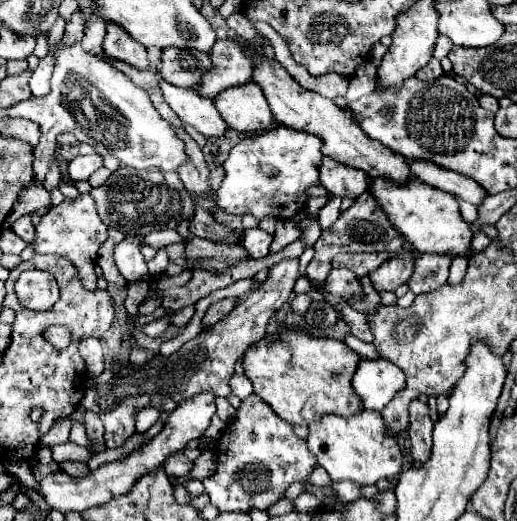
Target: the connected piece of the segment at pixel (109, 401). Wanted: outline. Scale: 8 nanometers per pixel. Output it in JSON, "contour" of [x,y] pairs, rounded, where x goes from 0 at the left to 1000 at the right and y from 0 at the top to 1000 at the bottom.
{"contour":[[[547,495],[540,507],[520,514],[516,537],[485,557],[470,580],[416,626],[397,630],[381,649],[358,656],[335,683],[300,683],[280,699],[234,702],[222,722],[188,745],[172,745],[157,768],[164,783],[203,783],[188,795],[203,814],[207,860],[230,860],[261,825],[261,798],[273,783],[296,779],[311,791],[335,791],[350,768],[369,764],[389,752],[412,752],[420,760],[443,764],[451,752],[443,745],[447,718],[455,714],[455,695],[497,656],[509,653],[520,610],[563,572],[567,549],[578,534],[578,495]]]}

